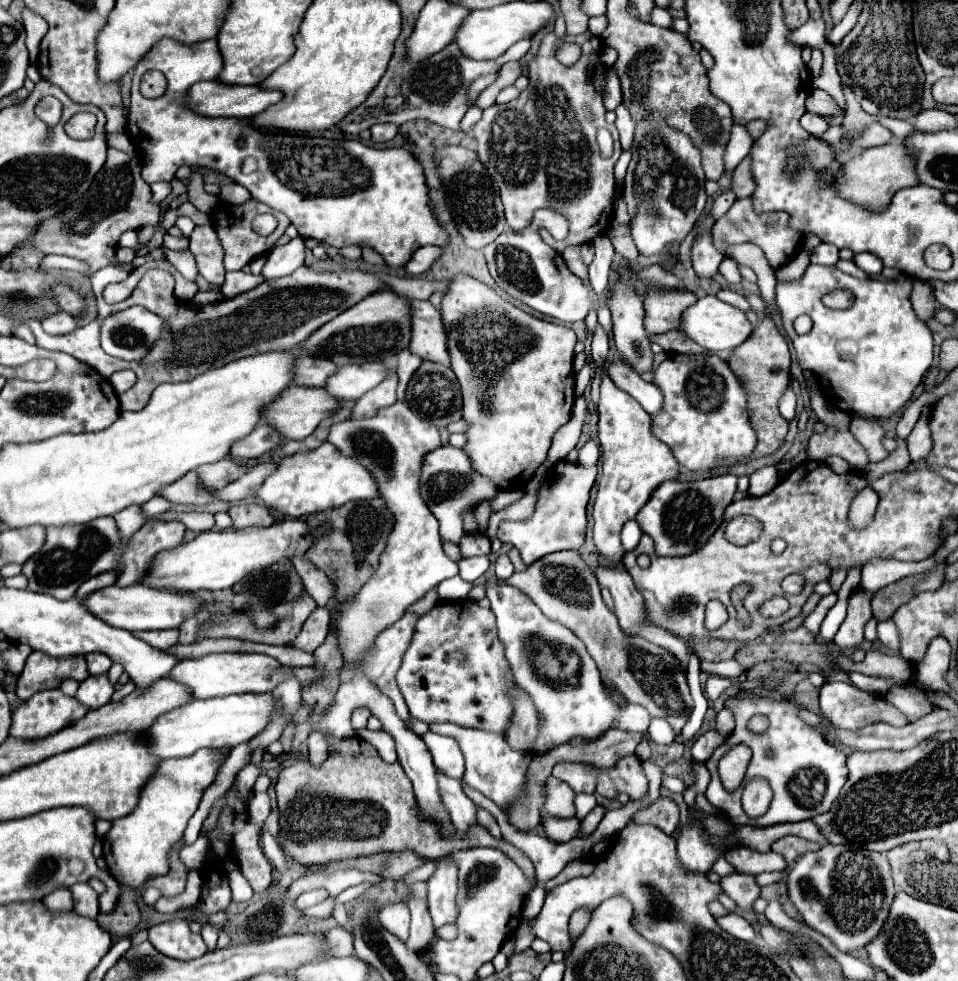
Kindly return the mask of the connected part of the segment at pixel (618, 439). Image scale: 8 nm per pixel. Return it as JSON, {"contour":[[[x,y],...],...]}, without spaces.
{"contour":[[[596,325],[592,337],[592,363],[594,371],[600,371],[600,401],[598,401],[598,441],[602,451],[602,477],[598,483],[598,493],[594,501],[594,543],[606,559],[620,563],[624,547],[620,543],[620,529],[628,519],[634,519],[640,507],[652,495],[652,489],[662,481],[674,479],[678,475],[678,461],[670,453],[668,445],[650,433],[650,415],[640,407],[640,403],[618,389],[606,373],[608,357],[608,335],[602,325]]]}

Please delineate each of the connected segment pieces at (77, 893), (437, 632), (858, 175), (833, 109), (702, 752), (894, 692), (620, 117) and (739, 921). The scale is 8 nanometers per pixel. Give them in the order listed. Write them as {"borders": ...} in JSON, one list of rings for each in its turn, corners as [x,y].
{"borders":[[[[88,883],[72,885],[72,897],[74,897],[74,913],[82,917],[96,919],[98,915],[98,895]]],[[[470,599],[440,601],[418,619],[396,681],[410,715],[424,723],[452,721],[500,735],[508,729],[512,715],[508,687],[514,685],[514,677],[504,657],[504,647],[496,637],[492,611],[478,607]]],[[[902,143],[870,147],[862,155],[858,155],[846,163],[840,163],[840,169],[838,169],[834,181],[838,187],[838,195],[842,199],[862,205],[874,213],[884,211],[898,189],[912,187],[918,183],[916,175],[914,175],[914,161],[912,161],[910,153],[902,147]]],[[[814,89],[808,99],[806,99],[806,109],[810,113],[822,115],[822,117],[834,117],[834,115],[842,115],[844,111],[840,109],[840,105],[826,93],[820,89]]],[[[714,729],[698,735],[696,741],[694,741],[694,745],[692,745],[692,757],[694,757],[694,761],[700,761],[700,763],[708,761],[708,757],[714,753],[714,749],[718,745],[724,743],[724,739],[726,737],[724,735],[718,735]]],[[[894,687],[886,693],[886,699],[898,707],[910,721],[916,721],[932,711],[932,703],[928,701],[926,693],[918,687]]],[[[622,105],[616,109],[616,127],[620,133],[620,145],[624,151],[628,151],[634,139],[634,121],[628,117],[628,111]]],[[[730,913],[730,915],[718,917],[716,921],[718,921],[718,925],[720,925],[726,933],[730,933],[732,937],[736,937],[736,939],[740,939],[740,941],[750,943],[750,941],[756,939],[756,933],[754,933],[752,925],[750,925],[742,915],[738,915],[738,913]]]]}

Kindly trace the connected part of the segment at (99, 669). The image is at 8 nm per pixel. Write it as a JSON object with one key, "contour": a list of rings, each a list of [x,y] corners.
{"contour":[[[90,653],[90,655],[86,655],[86,665],[88,665],[90,675],[100,675],[100,673],[106,673],[110,669],[112,659],[104,657],[100,653]]]}

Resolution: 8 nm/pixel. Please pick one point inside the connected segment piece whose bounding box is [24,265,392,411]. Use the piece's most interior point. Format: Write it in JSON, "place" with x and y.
{"place":[275,316]}

